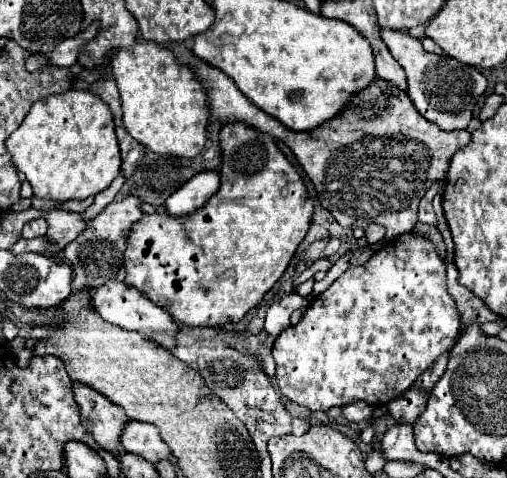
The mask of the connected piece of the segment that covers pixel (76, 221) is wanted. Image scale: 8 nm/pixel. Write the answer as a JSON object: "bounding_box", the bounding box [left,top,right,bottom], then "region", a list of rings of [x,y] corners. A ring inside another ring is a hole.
{"bounding_box":[31,197,85,255],"region":[[[31,197],[31,203],[33,203],[35,209],[43,209],[47,213],[45,215],[45,221],[49,225],[47,239],[55,247],[45,247],[45,251],[43,251],[45,255],[57,255],[85,229],[85,221],[83,221],[83,217],[79,213],[53,209],[53,201],[39,199],[39,197]]]}

